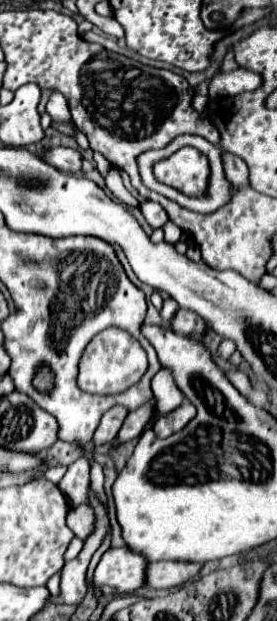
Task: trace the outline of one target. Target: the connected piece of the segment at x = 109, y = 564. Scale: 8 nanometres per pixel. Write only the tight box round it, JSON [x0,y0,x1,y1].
[94,547,146,595]

